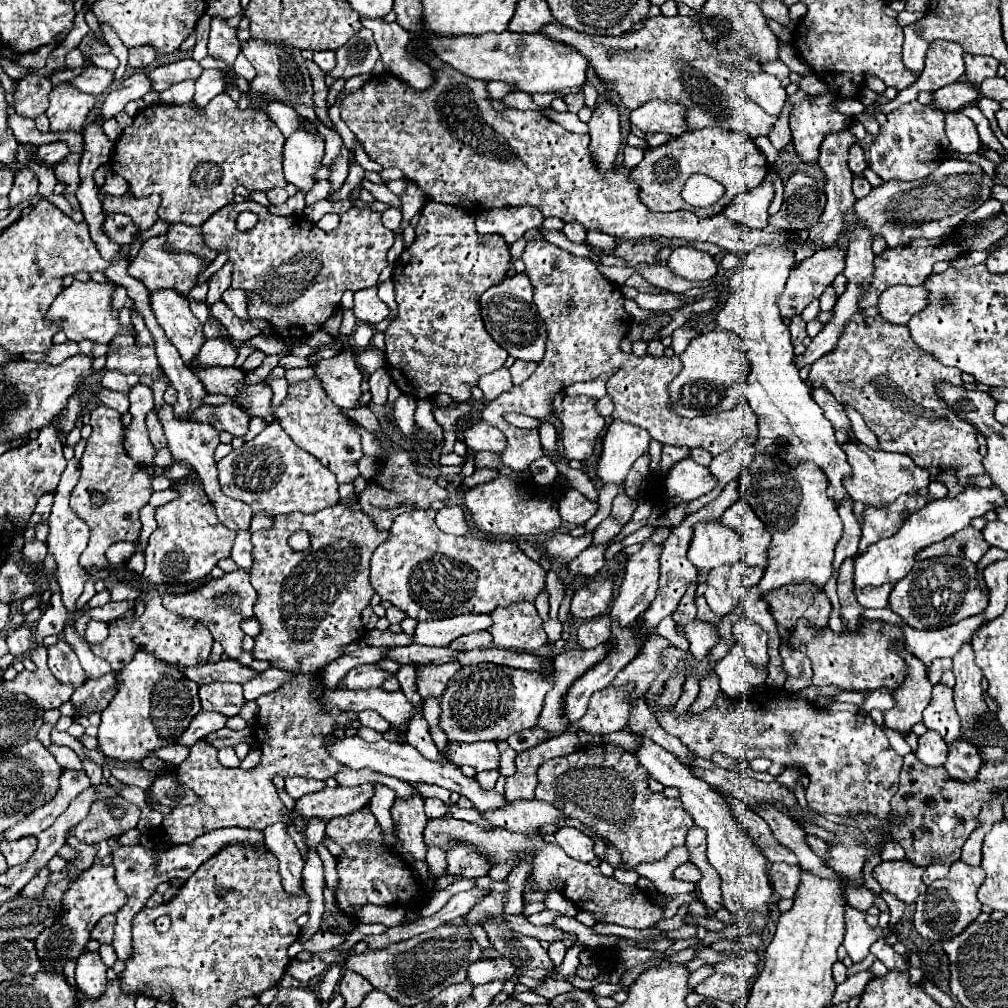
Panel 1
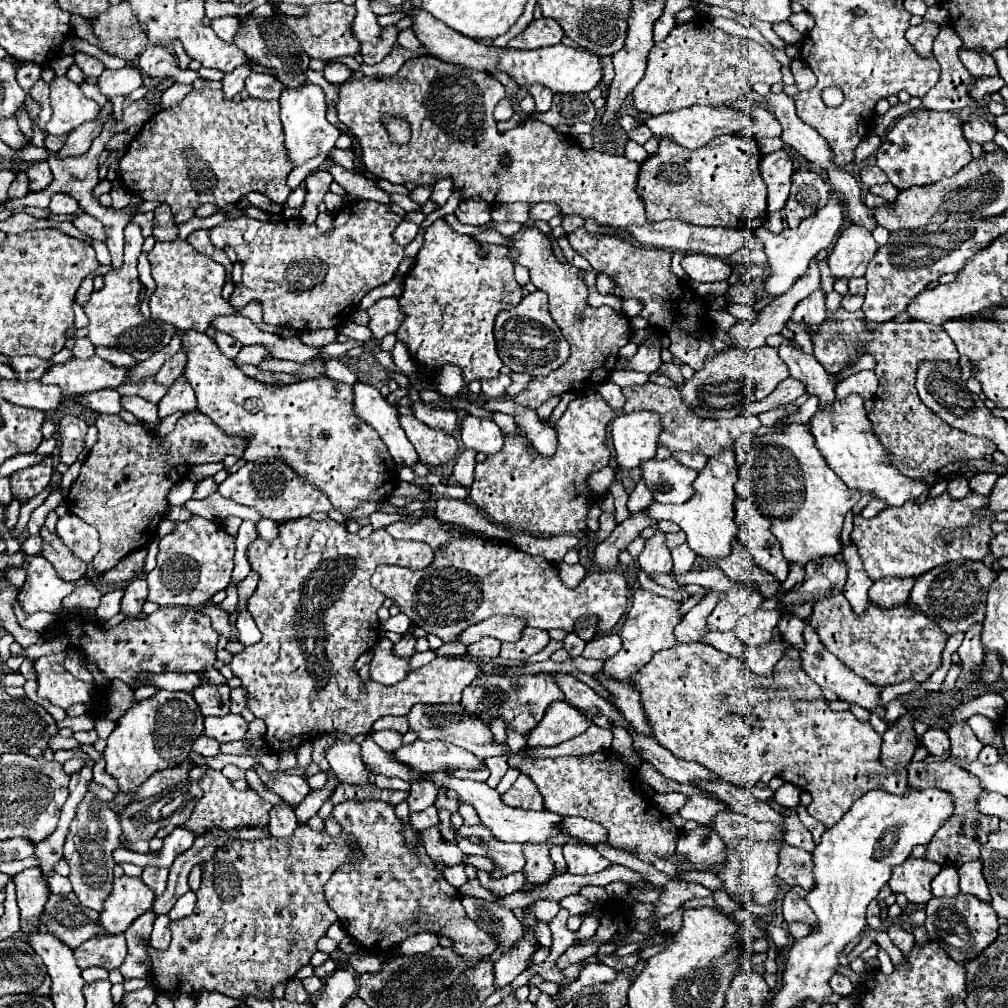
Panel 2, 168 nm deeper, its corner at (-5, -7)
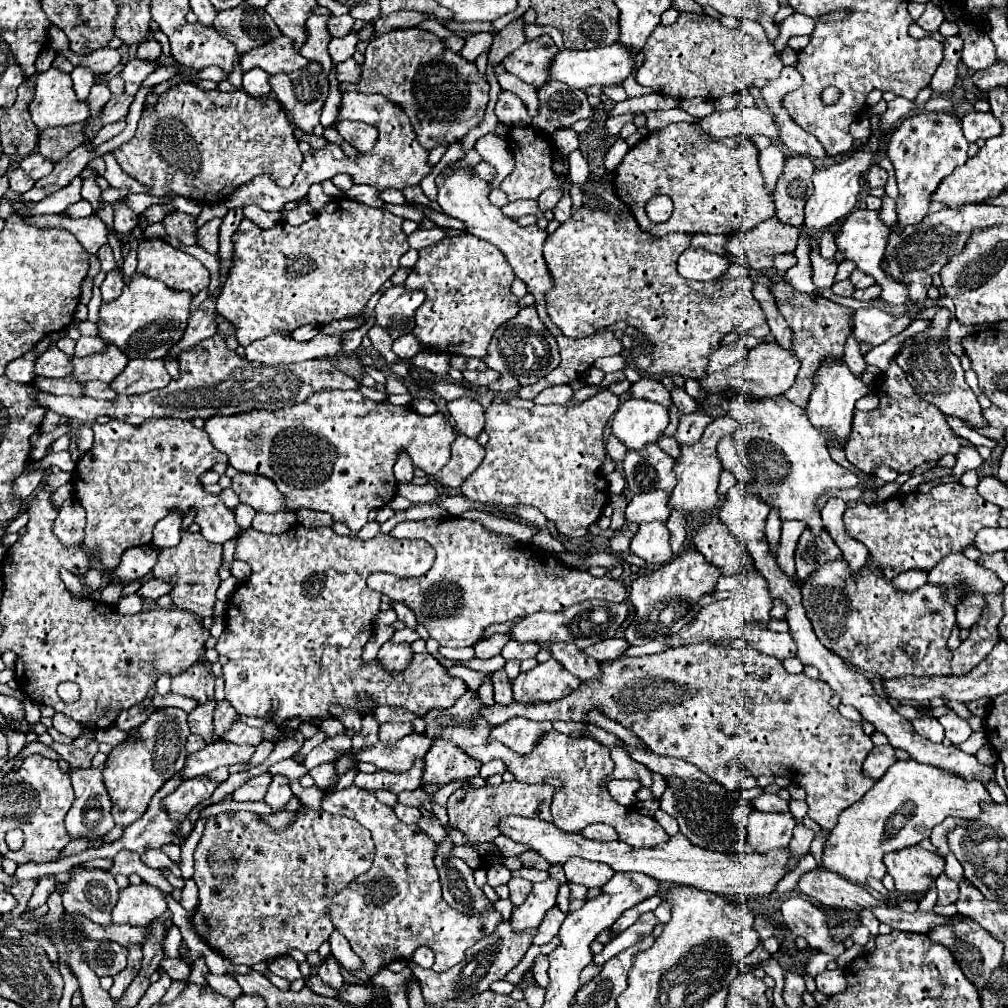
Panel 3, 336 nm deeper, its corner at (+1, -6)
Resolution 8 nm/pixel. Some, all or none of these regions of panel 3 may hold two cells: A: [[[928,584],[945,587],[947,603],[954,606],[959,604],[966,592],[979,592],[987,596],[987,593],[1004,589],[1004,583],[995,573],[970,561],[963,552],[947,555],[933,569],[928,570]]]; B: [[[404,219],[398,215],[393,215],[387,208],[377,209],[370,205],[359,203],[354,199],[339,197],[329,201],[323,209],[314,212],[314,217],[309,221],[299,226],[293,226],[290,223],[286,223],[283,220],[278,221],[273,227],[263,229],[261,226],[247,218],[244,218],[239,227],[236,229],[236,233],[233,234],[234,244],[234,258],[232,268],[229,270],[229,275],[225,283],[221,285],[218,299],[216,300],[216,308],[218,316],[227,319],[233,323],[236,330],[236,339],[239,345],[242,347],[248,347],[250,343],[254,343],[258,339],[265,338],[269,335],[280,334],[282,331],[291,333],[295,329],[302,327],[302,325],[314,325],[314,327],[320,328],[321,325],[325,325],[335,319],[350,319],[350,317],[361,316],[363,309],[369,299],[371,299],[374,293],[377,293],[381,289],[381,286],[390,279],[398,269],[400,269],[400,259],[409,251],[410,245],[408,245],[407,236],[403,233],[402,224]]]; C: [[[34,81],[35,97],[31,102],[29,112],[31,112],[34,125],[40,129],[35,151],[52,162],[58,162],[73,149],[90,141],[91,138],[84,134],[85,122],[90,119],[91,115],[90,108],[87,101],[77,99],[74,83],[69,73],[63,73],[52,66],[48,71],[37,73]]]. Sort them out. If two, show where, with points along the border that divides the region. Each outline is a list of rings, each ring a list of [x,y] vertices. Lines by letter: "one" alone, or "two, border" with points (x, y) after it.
A: one
B: one
C: two, border (84, 123), (82, 121), (66, 125), (55, 125), (40, 130)

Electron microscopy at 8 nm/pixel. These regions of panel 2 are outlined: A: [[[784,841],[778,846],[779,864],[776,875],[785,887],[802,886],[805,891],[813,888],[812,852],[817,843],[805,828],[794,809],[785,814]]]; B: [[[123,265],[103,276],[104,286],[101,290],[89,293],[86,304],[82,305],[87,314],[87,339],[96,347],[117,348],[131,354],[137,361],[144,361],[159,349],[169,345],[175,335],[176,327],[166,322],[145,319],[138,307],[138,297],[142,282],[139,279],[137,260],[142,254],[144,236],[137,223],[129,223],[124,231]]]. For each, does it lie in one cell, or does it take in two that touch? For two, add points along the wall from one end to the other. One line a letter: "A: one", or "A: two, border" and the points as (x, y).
A: two, border (784, 841), (790, 845), (800, 847), (811, 854)
B: one

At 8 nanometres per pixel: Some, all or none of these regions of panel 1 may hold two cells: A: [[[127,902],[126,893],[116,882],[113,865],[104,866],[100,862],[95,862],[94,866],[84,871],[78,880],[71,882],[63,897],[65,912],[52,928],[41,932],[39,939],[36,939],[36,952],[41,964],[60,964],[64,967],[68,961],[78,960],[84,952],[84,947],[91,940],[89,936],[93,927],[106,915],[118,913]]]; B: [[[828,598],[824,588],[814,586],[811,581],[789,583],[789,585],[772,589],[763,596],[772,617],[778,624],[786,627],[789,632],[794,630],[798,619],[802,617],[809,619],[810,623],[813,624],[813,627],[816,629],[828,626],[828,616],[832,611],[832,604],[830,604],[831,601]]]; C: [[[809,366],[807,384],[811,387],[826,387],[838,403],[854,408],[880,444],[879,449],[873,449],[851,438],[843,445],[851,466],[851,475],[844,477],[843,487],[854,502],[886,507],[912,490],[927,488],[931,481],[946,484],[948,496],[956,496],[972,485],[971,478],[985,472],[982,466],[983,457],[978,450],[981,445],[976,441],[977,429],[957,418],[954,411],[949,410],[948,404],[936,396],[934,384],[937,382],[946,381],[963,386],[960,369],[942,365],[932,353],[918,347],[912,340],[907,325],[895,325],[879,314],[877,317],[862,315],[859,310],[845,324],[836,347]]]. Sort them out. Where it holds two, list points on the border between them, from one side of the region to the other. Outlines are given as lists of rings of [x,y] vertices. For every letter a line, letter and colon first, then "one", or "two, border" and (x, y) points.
A: one
B: one
C: two, border (879, 448), (907, 454), (918, 466), (925, 468), (929, 472), (931, 480)

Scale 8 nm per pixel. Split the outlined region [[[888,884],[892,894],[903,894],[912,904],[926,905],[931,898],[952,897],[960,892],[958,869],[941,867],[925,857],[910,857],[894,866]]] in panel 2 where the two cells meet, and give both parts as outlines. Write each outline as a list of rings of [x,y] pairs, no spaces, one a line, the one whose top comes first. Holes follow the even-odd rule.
[[[910,857],[894,866],[888,884],[892,894],[903,894],[912,904],[926,905],[934,898],[930,885],[941,869],[939,863],[930,862],[925,857]]]
[[[949,866],[942,867],[939,874],[931,882],[933,897],[952,897],[960,892],[960,877],[958,869]]]

